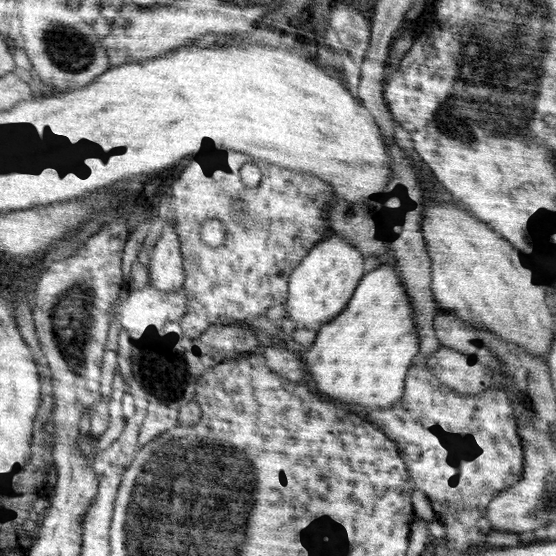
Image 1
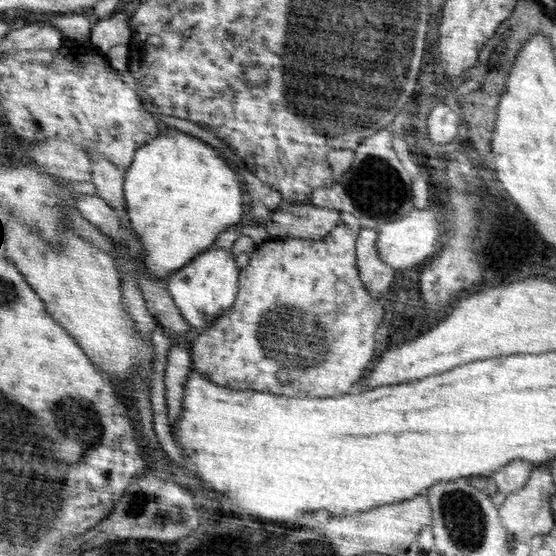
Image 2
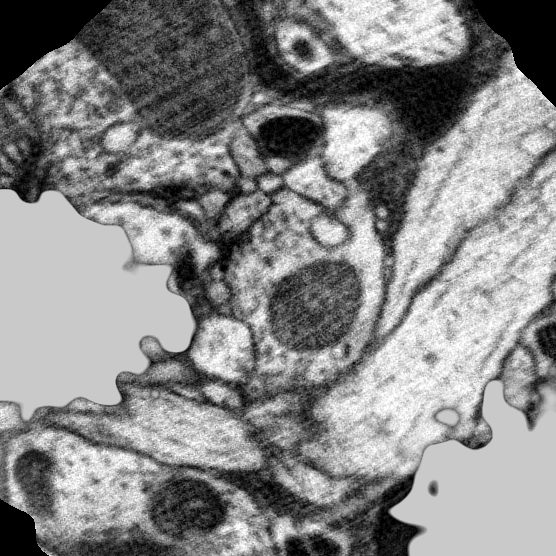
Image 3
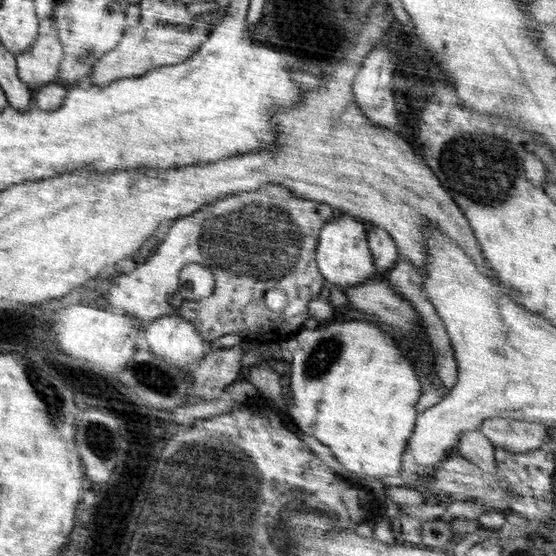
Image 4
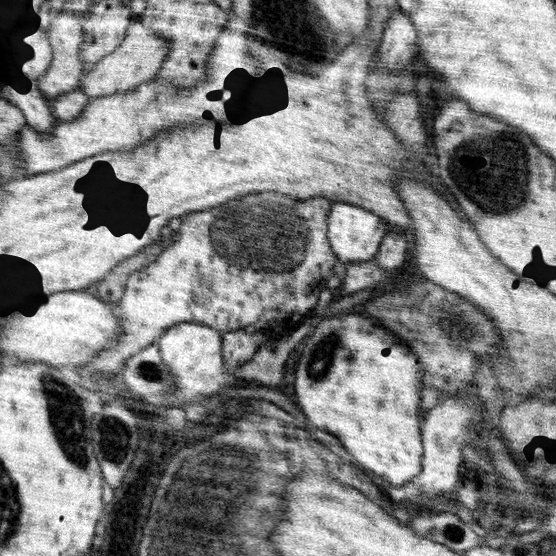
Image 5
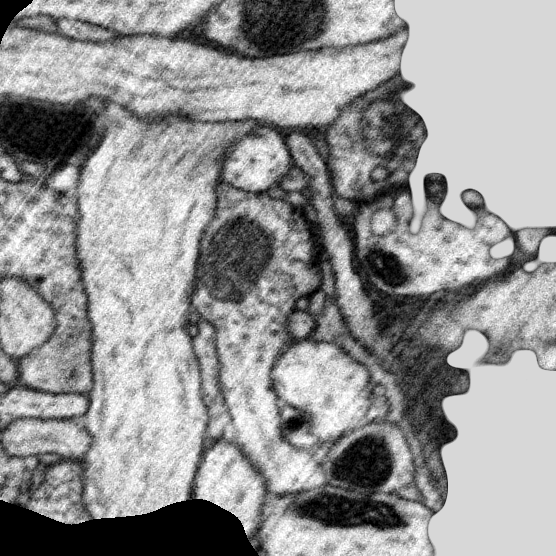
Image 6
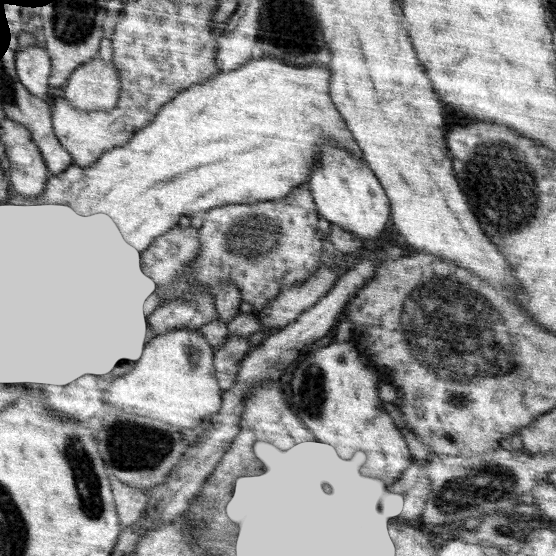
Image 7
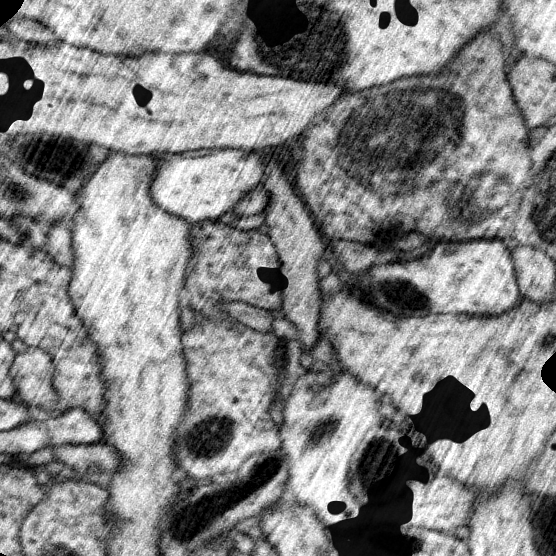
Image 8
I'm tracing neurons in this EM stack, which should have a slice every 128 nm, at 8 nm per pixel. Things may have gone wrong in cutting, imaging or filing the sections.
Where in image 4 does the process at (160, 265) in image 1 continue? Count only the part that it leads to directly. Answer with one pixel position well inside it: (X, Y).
(175, 341)

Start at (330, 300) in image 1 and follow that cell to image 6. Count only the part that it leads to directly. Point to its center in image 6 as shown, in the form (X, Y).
(258, 162)

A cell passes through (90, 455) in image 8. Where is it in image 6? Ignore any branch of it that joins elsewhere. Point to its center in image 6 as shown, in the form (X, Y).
(65, 438)

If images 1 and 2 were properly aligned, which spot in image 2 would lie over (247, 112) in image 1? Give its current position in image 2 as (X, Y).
(292, 437)

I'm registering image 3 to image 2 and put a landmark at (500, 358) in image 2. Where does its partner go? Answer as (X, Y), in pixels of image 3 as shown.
(491, 202)

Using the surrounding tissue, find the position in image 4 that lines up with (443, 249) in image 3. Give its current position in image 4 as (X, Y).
(119, 200)

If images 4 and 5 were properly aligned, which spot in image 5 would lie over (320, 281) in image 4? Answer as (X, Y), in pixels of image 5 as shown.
(331, 273)

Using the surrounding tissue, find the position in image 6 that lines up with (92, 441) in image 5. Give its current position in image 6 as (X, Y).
(350, 490)

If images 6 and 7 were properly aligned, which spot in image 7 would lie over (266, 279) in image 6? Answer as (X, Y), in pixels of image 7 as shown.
(251, 275)

